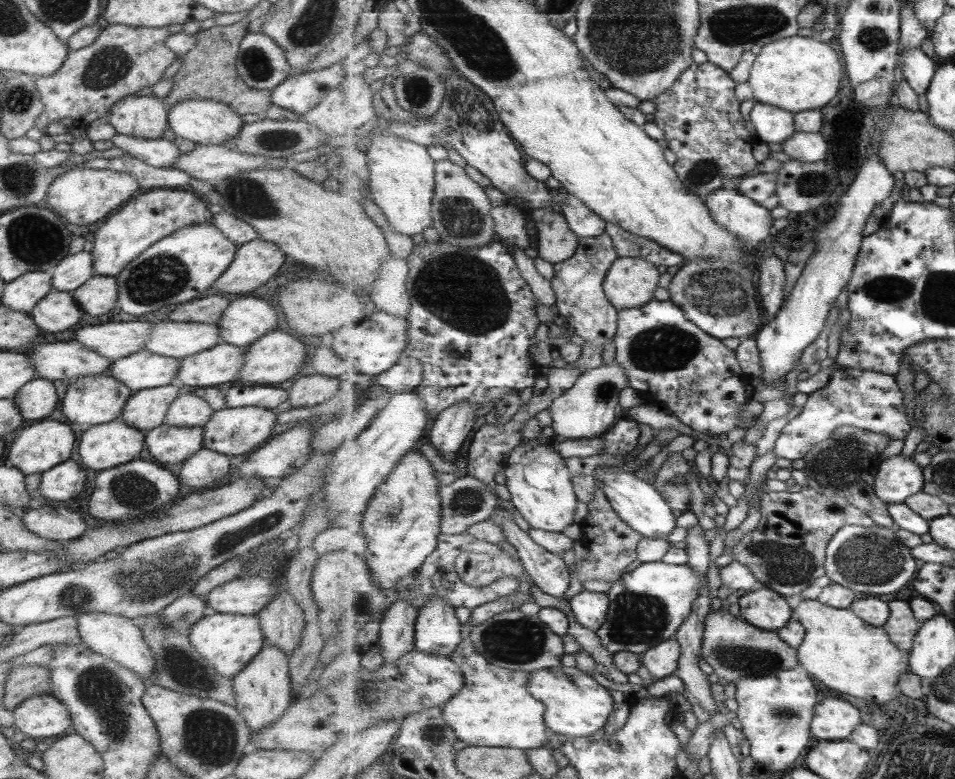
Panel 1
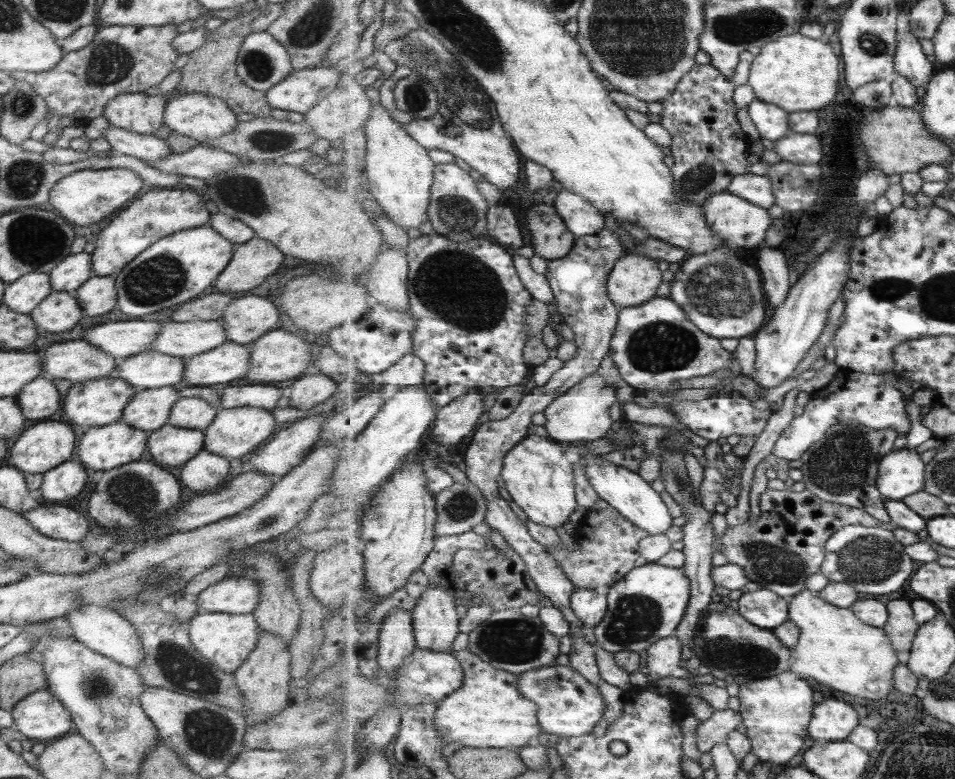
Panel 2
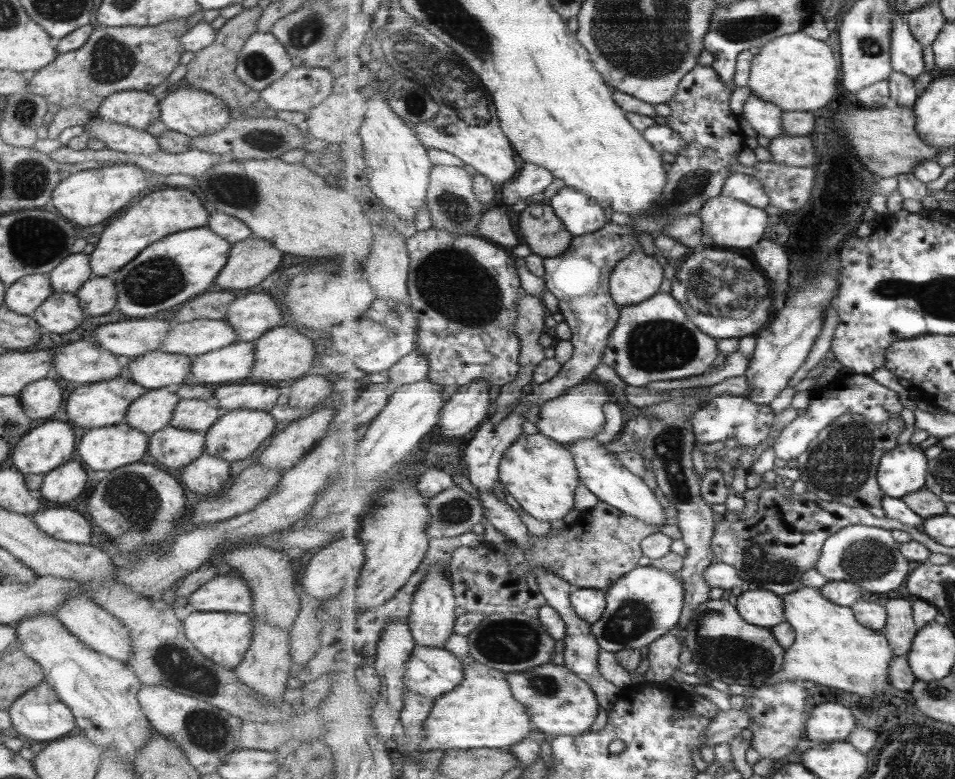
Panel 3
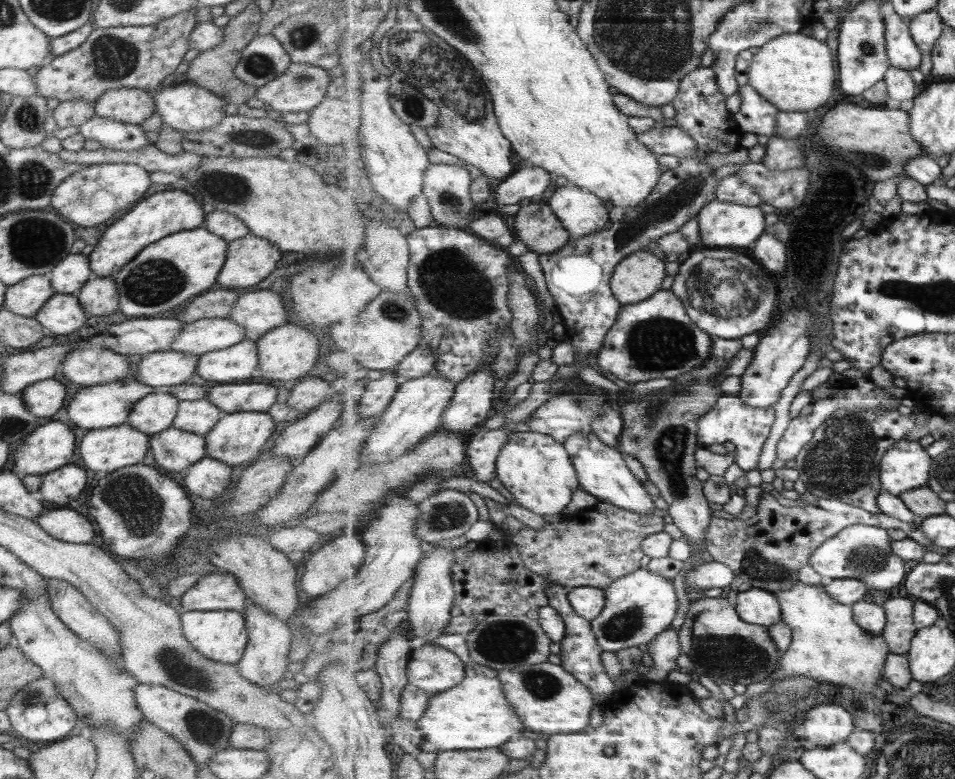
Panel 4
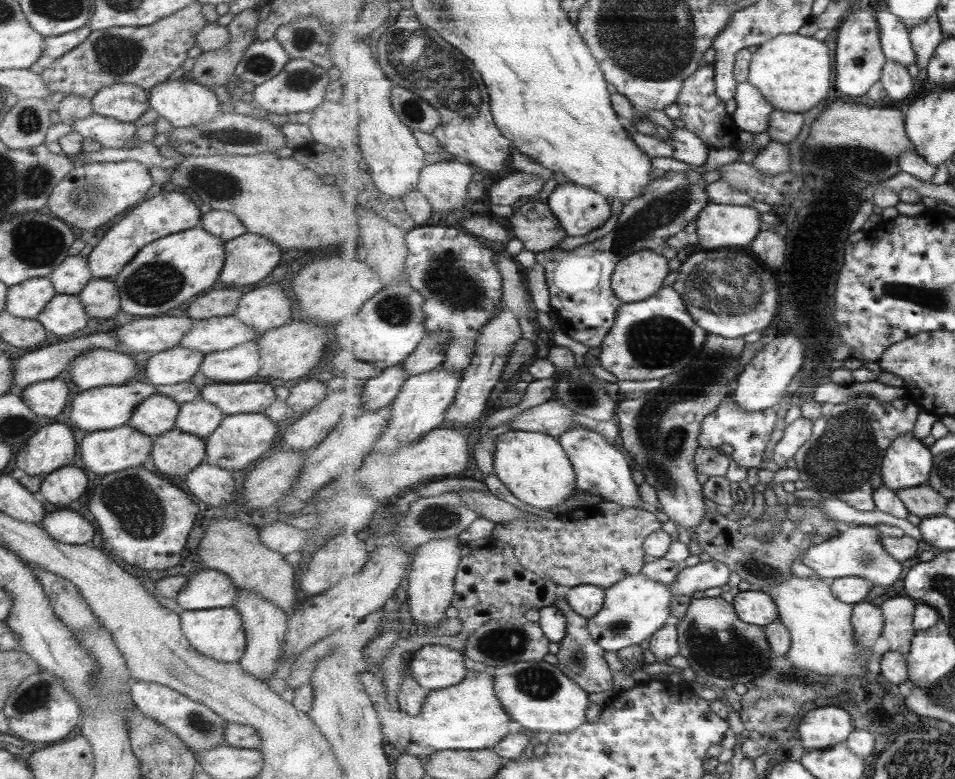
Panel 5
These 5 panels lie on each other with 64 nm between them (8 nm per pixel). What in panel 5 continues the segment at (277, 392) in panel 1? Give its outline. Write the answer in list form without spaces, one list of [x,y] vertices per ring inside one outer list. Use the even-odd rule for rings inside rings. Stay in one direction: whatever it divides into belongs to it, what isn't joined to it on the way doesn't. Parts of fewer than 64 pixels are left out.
[[[262,382],[206,384],[199,398],[214,404],[224,415],[262,413],[273,400],[273,386]]]

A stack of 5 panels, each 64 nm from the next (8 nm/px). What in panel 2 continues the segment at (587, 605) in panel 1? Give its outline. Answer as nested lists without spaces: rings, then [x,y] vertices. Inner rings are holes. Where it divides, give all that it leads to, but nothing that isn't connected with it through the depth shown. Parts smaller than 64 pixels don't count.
[[[577,589],[571,600],[575,614],[585,625],[595,627],[607,614],[608,595],[599,594],[594,589]]]

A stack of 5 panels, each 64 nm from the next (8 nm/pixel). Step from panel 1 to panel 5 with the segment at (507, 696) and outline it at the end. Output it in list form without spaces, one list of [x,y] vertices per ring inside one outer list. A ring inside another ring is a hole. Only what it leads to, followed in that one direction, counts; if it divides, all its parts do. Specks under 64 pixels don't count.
[[[490,669],[483,672],[469,670],[462,684],[442,689],[439,692],[431,691],[419,717],[408,716],[400,708],[394,709],[393,712],[387,712],[385,716],[391,716],[391,714],[399,716],[399,718],[393,718],[393,722],[391,722],[391,718],[380,716],[387,742],[390,742],[402,755],[409,754],[415,757],[419,755],[432,756],[440,751],[493,749],[501,742],[501,739],[509,735],[509,724],[514,722],[497,697],[496,681]]]

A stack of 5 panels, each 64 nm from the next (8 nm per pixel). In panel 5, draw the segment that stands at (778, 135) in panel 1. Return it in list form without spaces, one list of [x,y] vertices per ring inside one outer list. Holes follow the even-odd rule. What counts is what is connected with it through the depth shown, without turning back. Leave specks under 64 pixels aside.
[[[751,82],[738,83],[737,110],[733,120],[741,129],[752,134],[767,133],[769,116],[776,108],[763,96],[763,93]]]

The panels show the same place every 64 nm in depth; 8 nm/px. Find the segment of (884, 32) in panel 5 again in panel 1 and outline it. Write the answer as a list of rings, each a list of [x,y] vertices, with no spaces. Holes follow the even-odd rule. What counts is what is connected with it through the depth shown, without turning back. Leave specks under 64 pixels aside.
[[[917,46],[917,48],[900,50],[898,66],[903,67],[903,75],[905,75],[913,90],[921,96],[926,95],[933,77],[936,75],[937,62],[927,56],[921,50],[921,46]]]

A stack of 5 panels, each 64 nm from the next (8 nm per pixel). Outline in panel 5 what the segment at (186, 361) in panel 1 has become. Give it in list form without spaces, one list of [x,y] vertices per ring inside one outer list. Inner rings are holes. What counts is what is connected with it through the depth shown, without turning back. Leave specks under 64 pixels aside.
[[[255,341],[205,354],[199,372],[215,382],[236,383],[249,380],[259,372],[259,348]]]

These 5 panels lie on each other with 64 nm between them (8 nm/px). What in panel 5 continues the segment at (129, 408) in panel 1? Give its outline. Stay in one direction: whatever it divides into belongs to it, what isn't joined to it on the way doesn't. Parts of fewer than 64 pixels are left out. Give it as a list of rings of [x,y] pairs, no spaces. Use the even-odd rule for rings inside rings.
[[[155,393],[147,396],[133,409],[127,426],[152,438],[175,428],[175,417],[180,404],[175,400]]]

